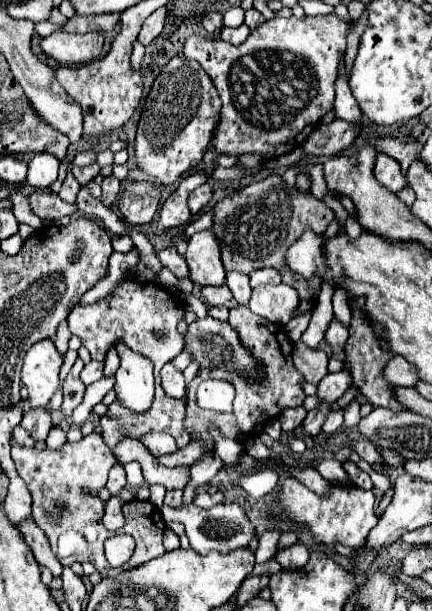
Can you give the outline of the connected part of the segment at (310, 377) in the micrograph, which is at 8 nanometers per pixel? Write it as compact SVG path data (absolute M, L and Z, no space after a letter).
M301 341L295 345L293 363L295 363L297 371L303 373L303 377L313 385L317 385L327 375L327 355L325 355L325 351L309 349Z

